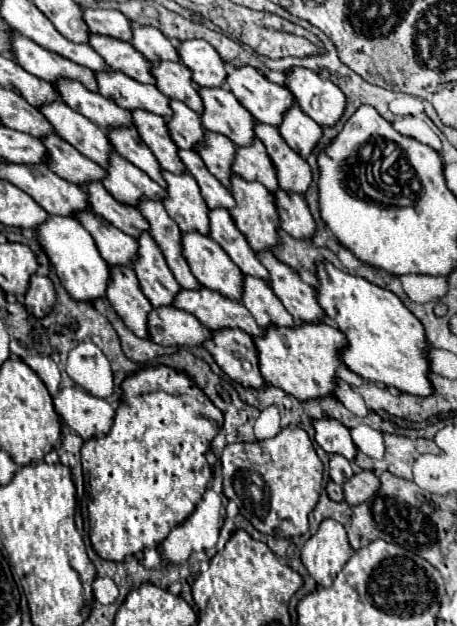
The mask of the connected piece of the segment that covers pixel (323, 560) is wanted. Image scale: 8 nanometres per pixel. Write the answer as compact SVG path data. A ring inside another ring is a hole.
M326 518L318 526L318 532L302 546L302 564L320 586L332 586L336 574L352 554L354 550L348 544L344 526Z

